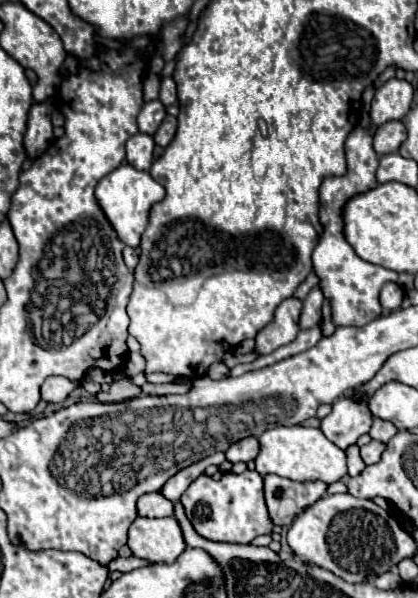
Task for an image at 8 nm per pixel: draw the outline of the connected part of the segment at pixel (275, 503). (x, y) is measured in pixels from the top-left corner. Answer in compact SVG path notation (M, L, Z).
M265 475L265 503L273 525L291 525L293 517L311 507L325 495L327 485L323 481L293 483L279 475Z

